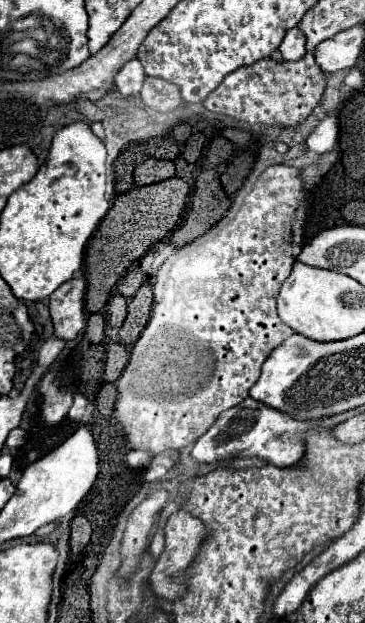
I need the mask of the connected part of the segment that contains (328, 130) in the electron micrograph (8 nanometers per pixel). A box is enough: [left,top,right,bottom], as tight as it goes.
[306,115,340,153]

